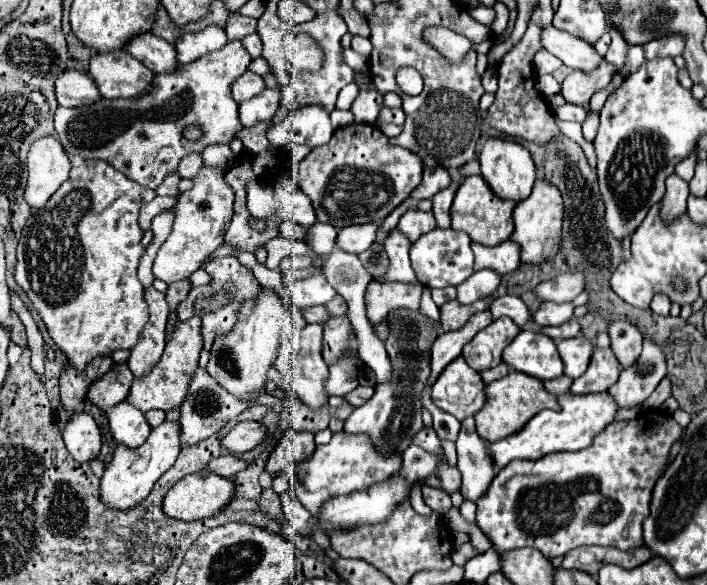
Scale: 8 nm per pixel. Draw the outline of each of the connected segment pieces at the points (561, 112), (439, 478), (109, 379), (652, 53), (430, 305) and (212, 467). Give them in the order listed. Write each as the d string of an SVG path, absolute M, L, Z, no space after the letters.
M565 104L565 108L559 108L555 114L561 120L573 120L573 122L579 122L579 124L583 124L589 116L585 108L579 108L579 106L573 106L573 104Z
M441 468L441 472L437 472L437 476L431 476L427 480L427 484L433 488L441 488L447 494L459 492L461 490L461 472L457 468Z
M113 364L113 368L89 388L87 398L97 404L97 408L107 414L113 406L121 404L131 390L133 384L133 374L129 372L127 364Z
M667 34L645 44L645 58L661 58L661 56L675 58L683 52L683 48L685 48L683 34Z
M425 288L423 290L423 298L421 298L421 312L425 316L429 316L433 322L439 322L439 308L435 306L435 302L431 300L431 290Z
M227 454L227 456L219 456L217 460L211 460L209 462L209 472L215 472L219 476L225 476L225 478L233 478L237 472L241 472L243 468L247 468L251 462L247 460L241 460L233 454Z

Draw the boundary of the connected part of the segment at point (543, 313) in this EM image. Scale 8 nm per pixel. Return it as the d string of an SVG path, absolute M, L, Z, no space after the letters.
M565 302L565 304L541 304L539 310L533 314L533 322L537 326L559 326L565 320L569 320L573 316L573 304Z

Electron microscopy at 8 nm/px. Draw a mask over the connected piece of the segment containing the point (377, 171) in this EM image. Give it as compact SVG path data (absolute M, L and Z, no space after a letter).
M375 124L337 128L325 148L313 148L301 162L301 190L311 198L317 222L345 228L351 224L381 222L419 186L423 164L405 148L391 148Z

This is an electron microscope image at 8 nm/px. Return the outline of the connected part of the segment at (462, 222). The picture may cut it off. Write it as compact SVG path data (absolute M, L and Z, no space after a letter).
M479 174L477 176L465 176L465 180L461 180L461 184L455 192L455 198L453 198L451 228L465 232L473 242L479 242L485 246L495 246L495 244L507 240L515 230L513 218L511 218L513 208L515 208L515 202L497 198L497 194L491 192L489 184Z

